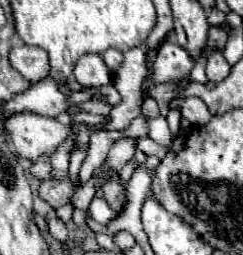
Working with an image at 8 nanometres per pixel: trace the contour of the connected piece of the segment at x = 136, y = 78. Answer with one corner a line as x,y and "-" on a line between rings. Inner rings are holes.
143,46
131,48
123,54
123,64
113,80
121,102
109,110
101,124
87,124
89,132
101,130
125,130
133,118
141,116
141,90
147,78
147,52

